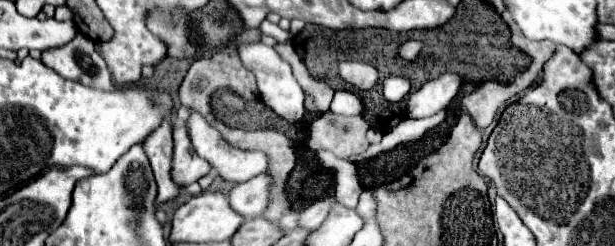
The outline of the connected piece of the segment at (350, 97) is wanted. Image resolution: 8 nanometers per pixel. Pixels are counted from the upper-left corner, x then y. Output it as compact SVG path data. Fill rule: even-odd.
M340 90L335 92L330 109L334 113L353 117L361 115L364 107L362 101L354 93Z

